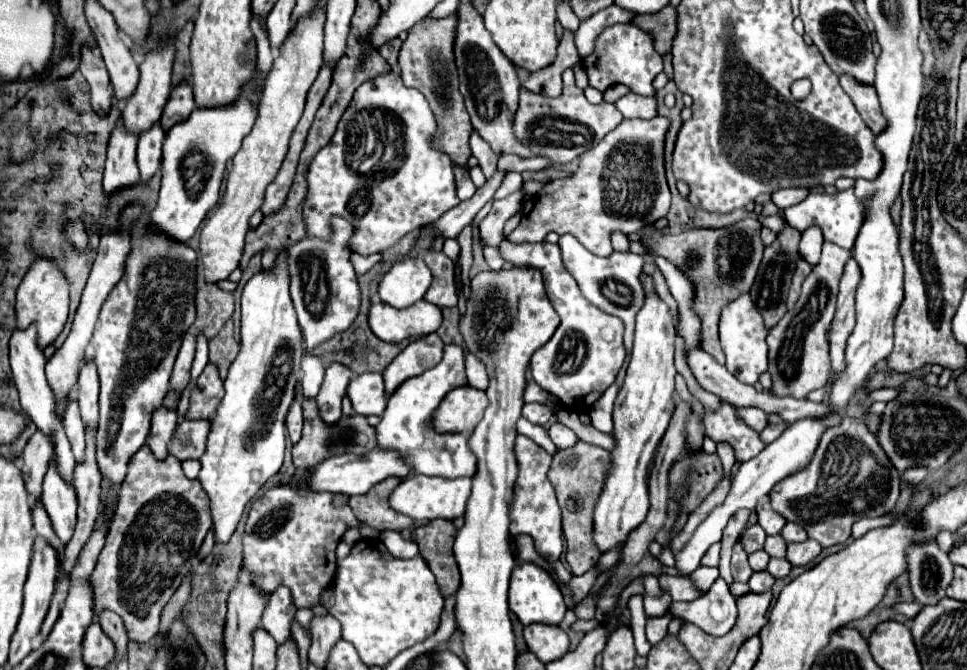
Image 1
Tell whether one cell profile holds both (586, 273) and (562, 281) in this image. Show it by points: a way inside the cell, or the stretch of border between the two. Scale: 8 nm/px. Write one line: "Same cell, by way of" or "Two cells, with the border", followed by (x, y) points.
Two cells, with the border (558, 244), (561, 249), (563, 264), (569, 271), (569, 274), (577, 281), (578, 287), (585, 295), (585, 298), (588, 298), (599, 310), (618, 318)

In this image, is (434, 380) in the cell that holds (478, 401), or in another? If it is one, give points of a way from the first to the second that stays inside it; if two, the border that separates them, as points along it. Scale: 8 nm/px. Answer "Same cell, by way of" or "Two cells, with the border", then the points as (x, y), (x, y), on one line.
Two cells, with the border (468, 385), (460, 385), (458, 388), (453, 388), (432, 413), (432, 427), (438, 433), (459, 433), (468, 437)

